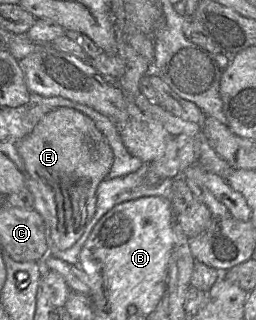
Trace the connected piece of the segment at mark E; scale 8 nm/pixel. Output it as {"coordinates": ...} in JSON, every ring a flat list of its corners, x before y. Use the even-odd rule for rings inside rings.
{"coordinates":[[59,108,44,116,33,131,18,142,17,149,47,205,54,245,59,250,70,248,95,213,95,194,113,164,112,149,93,121,71,108]]}

